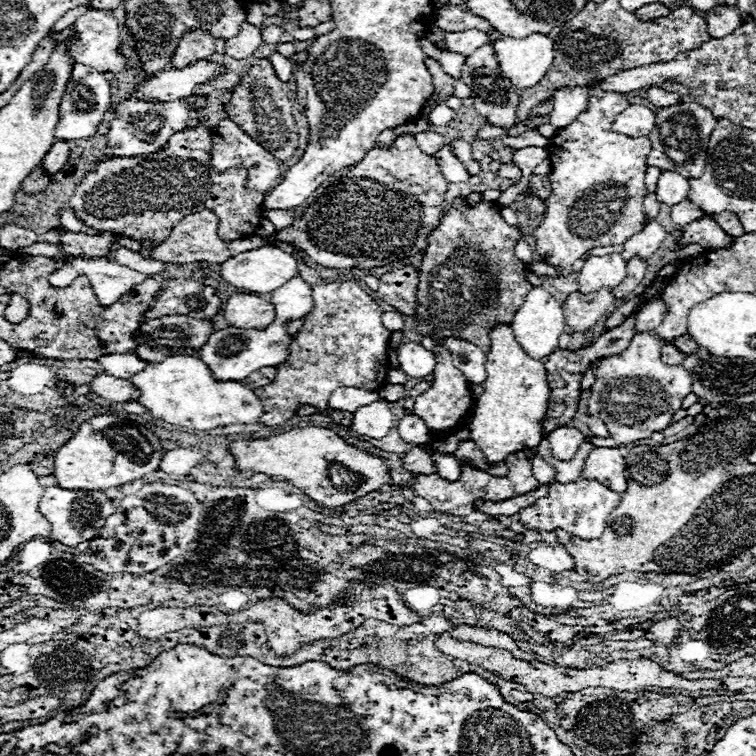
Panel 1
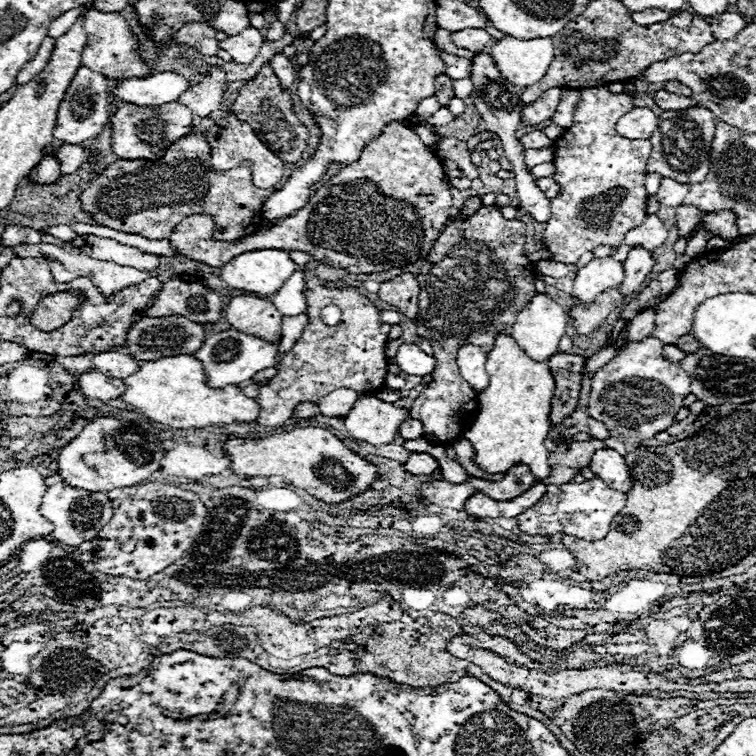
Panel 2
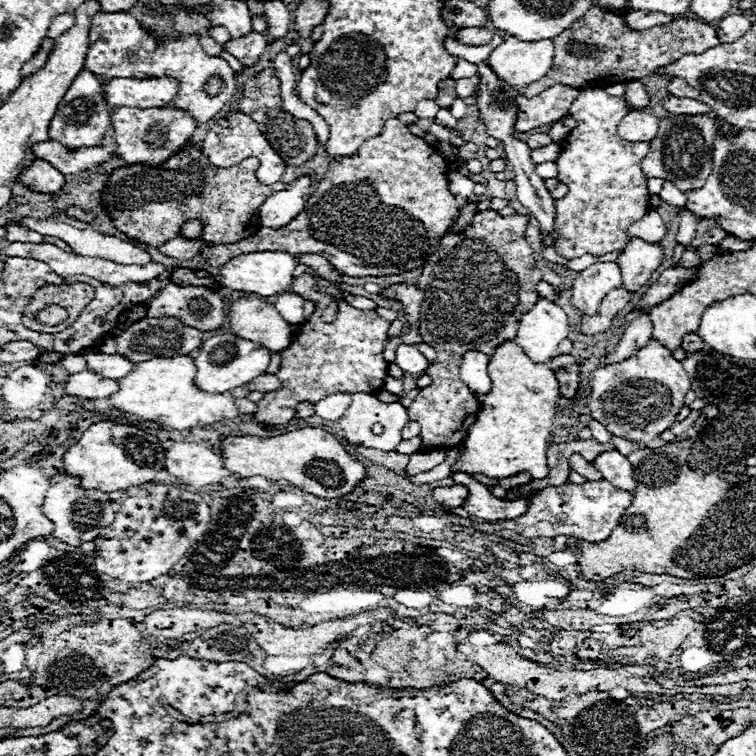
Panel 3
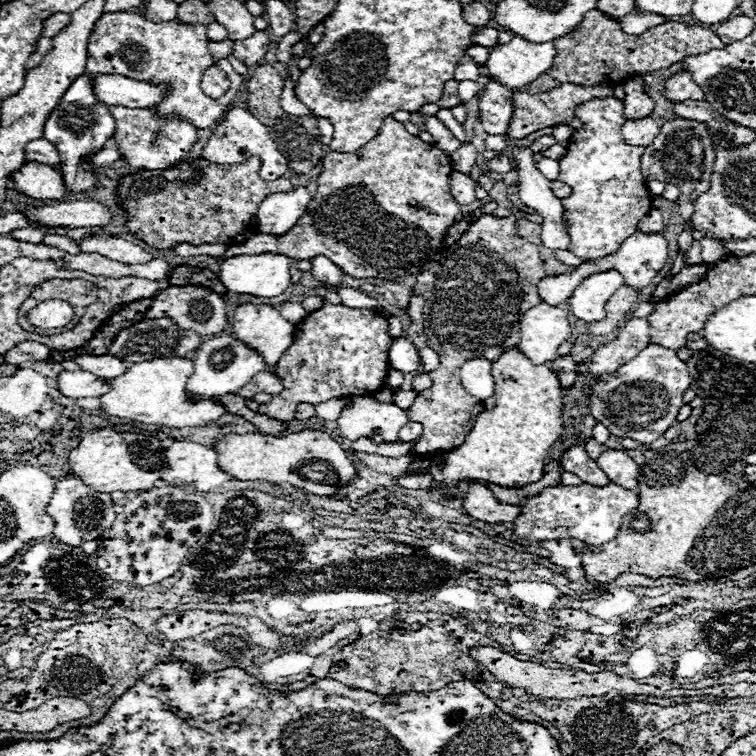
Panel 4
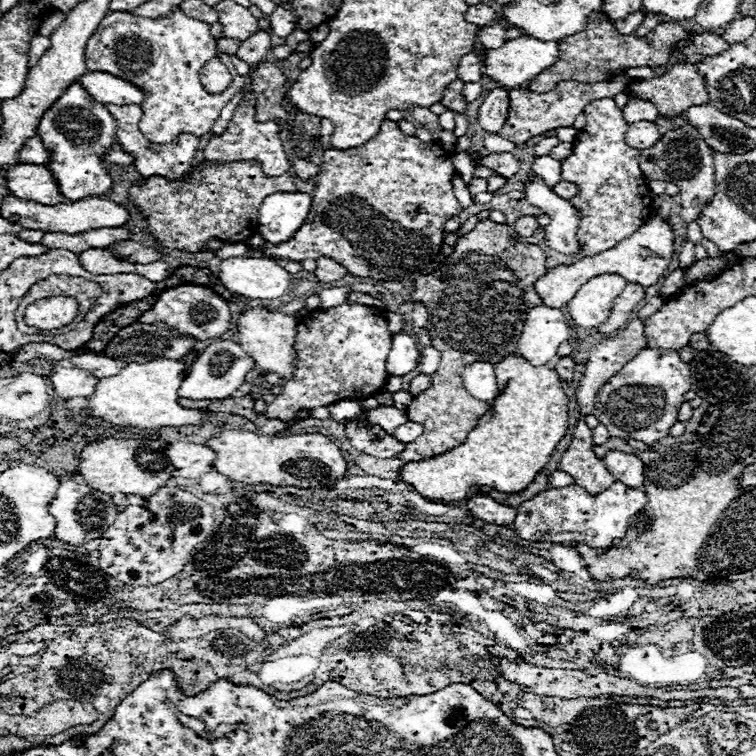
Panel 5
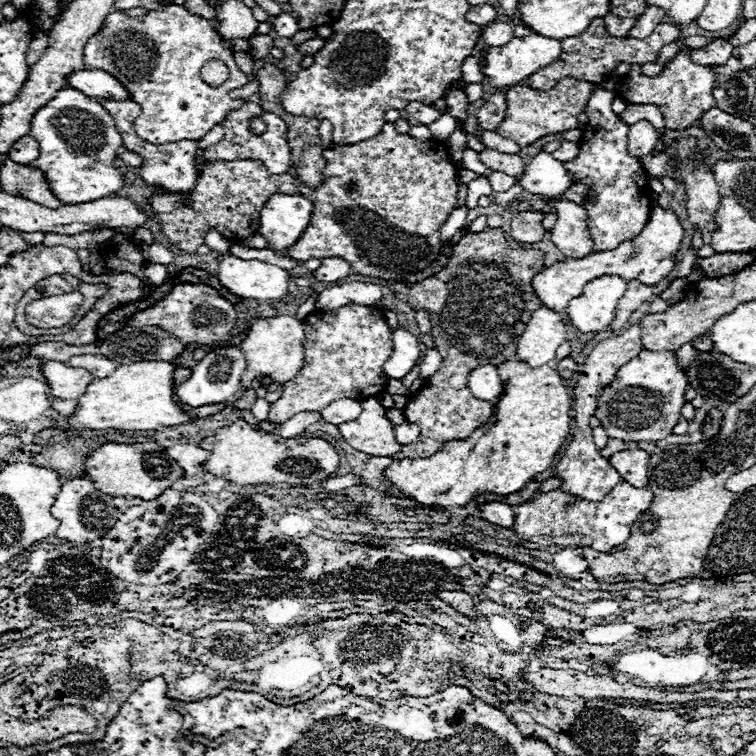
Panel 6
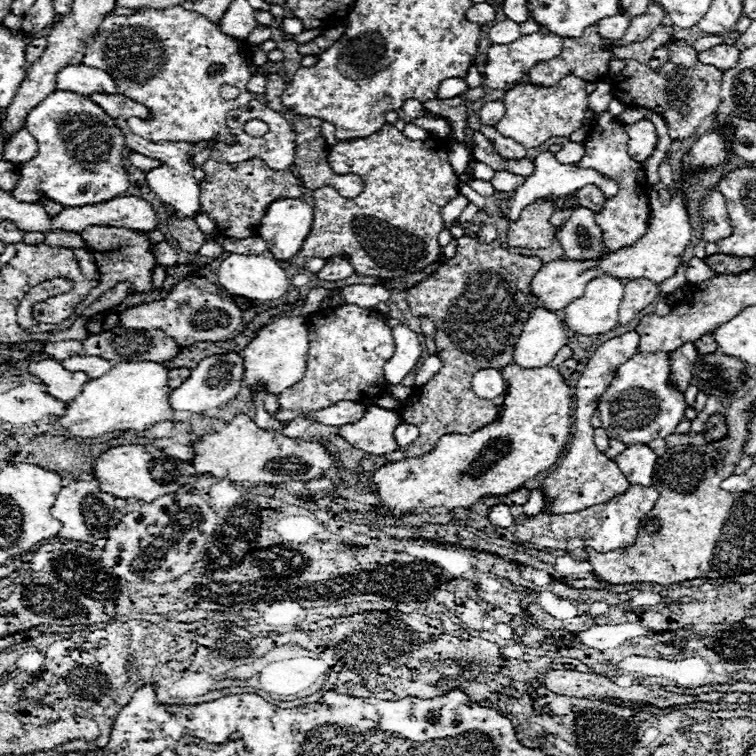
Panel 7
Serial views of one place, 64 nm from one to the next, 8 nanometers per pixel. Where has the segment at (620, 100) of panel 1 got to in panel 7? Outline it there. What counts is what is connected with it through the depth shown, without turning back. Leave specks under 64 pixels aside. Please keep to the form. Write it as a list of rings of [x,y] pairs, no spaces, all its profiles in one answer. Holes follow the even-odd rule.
[[[608,82],[596,84],[596,92],[590,94],[590,108],[596,110],[596,118],[590,122],[590,134],[584,140],[586,154],[576,166],[594,168],[594,170],[602,172],[604,176],[614,178],[620,184],[620,192],[614,198],[606,200],[602,212],[594,214],[596,224],[602,228],[602,238],[604,238],[606,248],[616,252],[624,246],[634,246],[640,240],[640,236],[644,236],[644,232],[648,228],[648,218],[650,218],[650,206],[648,206],[650,186],[644,182],[642,166],[638,162],[634,162],[626,152],[628,136],[626,136],[622,124],[606,112],[612,98],[614,98],[612,86]]]

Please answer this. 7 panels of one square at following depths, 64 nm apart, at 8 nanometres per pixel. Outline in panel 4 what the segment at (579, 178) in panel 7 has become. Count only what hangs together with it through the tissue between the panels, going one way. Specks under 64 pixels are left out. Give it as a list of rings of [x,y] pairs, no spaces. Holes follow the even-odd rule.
[[[542,158],[540,162],[536,162],[536,168],[544,174],[544,178],[548,178],[550,182],[558,180],[558,160],[552,158]]]

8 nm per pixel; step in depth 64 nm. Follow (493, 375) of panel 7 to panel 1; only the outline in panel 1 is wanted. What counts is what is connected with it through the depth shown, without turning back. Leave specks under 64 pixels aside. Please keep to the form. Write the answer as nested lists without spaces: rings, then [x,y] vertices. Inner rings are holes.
[[[448,338],[446,340],[448,350],[452,352],[452,362],[456,364],[458,370],[466,376],[470,384],[484,384],[486,380],[486,354],[472,342],[458,340],[458,338]]]

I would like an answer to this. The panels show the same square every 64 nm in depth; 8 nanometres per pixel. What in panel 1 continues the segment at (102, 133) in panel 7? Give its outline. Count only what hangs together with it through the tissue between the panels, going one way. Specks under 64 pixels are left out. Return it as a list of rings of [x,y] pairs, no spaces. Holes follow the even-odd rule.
[[[76,62],[72,76],[68,80],[68,88],[62,98],[62,104],[60,104],[60,120],[58,120],[54,136],[58,140],[84,140],[94,136],[108,108],[110,108],[110,84],[106,82],[104,74]]]

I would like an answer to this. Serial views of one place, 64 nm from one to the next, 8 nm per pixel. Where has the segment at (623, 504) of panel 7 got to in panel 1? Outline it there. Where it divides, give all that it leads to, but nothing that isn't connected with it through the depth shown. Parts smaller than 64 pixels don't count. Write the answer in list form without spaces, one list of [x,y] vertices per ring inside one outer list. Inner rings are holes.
[[[582,478],[570,484],[554,482],[550,486],[548,496],[536,500],[536,504],[532,504],[530,508],[524,508],[524,512],[520,512],[518,516],[528,530],[552,532],[556,528],[562,528],[574,536],[580,536],[582,540],[592,540],[602,536],[602,532],[608,526],[608,516],[612,514],[614,508],[618,508],[618,504],[620,504],[620,494],[612,492],[610,488],[604,488],[598,480]]]

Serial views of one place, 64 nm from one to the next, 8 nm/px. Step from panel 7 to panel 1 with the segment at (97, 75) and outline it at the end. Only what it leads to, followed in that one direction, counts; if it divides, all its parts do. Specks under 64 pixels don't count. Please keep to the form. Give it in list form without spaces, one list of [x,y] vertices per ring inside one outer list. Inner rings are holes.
[[[196,62],[184,70],[170,70],[160,72],[148,80],[142,80],[134,86],[134,94],[140,100],[150,102],[170,102],[182,100],[184,96],[192,96],[196,86],[204,84],[206,80],[218,78],[222,74],[220,66],[214,62]]]

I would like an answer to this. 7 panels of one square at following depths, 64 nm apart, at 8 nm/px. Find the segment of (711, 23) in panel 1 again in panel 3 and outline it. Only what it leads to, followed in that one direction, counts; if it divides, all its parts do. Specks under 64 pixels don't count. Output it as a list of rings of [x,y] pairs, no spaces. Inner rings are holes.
[[[728,14],[720,22],[714,24],[714,30],[716,30],[716,36],[720,42],[732,42],[732,40],[744,36],[744,32],[748,32],[750,26],[752,26],[752,22],[746,16]]]

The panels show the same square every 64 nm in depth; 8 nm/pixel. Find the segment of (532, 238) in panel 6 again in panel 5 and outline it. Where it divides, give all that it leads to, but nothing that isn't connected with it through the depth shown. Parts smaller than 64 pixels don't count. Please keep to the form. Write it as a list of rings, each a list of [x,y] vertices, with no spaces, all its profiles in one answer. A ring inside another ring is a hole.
[[[520,216],[520,218],[514,222],[514,232],[516,232],[516,236],[520,236],[520,238],[534,236],[536,230],[538,230],[538,220],[536,220],[536,216]]]

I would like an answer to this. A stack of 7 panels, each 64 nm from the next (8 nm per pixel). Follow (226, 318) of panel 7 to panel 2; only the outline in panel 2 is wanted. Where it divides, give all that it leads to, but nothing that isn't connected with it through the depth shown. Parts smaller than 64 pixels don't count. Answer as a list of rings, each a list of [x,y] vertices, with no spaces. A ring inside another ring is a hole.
[[[174,278],[162,286],[152,304],[144,310],[144,316],[162,318],[178,314],[206,326],[216,324],[222,318],[222,308],[224,304],[212,288]]]

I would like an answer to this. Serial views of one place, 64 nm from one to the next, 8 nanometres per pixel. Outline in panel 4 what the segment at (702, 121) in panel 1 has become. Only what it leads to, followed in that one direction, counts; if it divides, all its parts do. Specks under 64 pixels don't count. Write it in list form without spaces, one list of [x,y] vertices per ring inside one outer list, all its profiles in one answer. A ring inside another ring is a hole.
[[[684,118],[666,122],[660,128],[656,140],[644,150],[644,156],[640,160],[642,176],[646,180],[660,180],[666,184],[676,184],[680,188],[678,206],[680,206],[680,216],[684,220],[692,220],[696,196],[700,196],[710,188],[712,166],[714,166],[714,146],[710,134],[706,132],[706,126]]]

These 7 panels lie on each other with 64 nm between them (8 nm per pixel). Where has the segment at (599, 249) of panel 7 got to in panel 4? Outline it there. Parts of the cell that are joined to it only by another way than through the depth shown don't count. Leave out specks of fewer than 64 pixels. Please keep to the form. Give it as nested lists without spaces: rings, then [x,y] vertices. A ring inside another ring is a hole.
[[[526,148],[526,152],[512,152],[512,158],[516,160],[516,168],[518,168],[518,194],[520,194],[520,200],[534,208],[540,216],[544,216],[544,224],[542,224],[542,244],[550,250],[568,250],[570,246],[570,236],[568,236],[568,222],[566,222],[566,216],[564,216],[564,206],[562,206],[562,200],[554,196],[554,192],[550,190],[550,182],[536,170],[536,164],[534,164],[534,152],[530,148]]]

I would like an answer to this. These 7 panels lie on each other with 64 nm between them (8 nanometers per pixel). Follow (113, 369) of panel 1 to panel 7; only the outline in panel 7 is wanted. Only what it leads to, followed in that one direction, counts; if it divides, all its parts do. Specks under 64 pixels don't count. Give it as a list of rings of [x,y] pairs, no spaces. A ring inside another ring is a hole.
[[[72,356],[72,358],[64,360],[62,364],[70,372],[78,372],[78,370],[86,372],[90,378],[100,378],[102,374],[106,374],[112,368],[112,364],[100,356]]]

